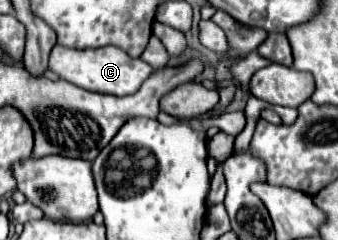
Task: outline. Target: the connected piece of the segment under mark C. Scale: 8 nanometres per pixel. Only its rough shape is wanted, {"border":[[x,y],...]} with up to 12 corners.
{"border":[[55,45],[49,69],[87,91],[131,95],[153,71],[119,47]]}

